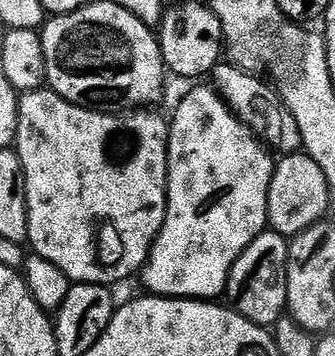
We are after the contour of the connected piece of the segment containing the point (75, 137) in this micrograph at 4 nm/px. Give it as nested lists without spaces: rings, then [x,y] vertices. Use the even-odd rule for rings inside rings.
[[[49,88],[32,90],[23,93],[18,100],[18,137],[16,149],[20,156],[20,164],[24,168],[26,177],[26,215],[28,216],[29,245],[34,245],[33,253],[37,257],[56,264],[70,277],[71,283],[81,284],[91,282],[97,286],[113,287],[114,282],[122,282],[139,273],[150,259],[150,250],[162,231],[166,219],[166,178],[170,175],[169,140],[170,124],[158,114],[150,114],[149,109],[142,108],[137,112],[103,112],[87,110],[84,106],[77,106]]]

